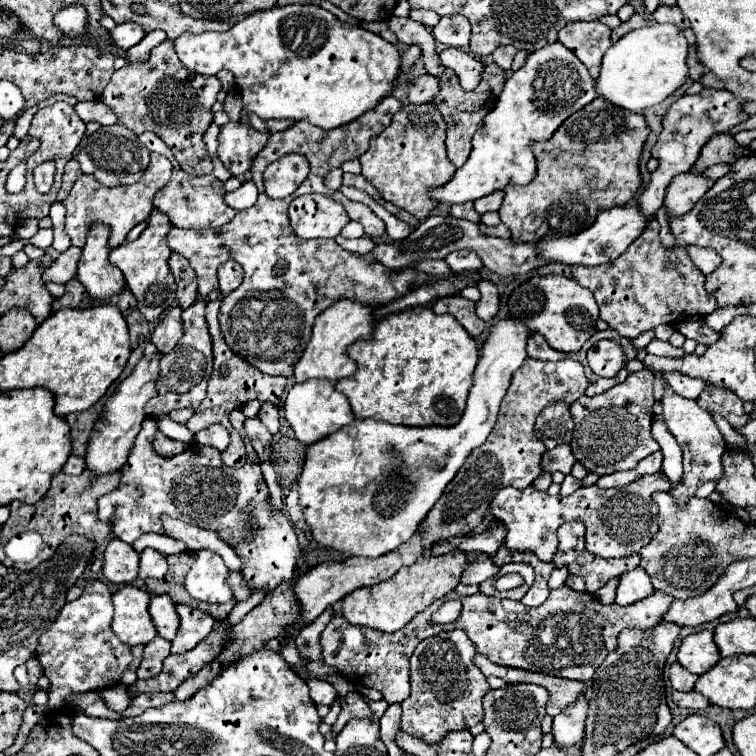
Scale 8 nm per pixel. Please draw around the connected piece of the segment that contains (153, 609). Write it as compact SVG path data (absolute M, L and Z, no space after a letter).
M164 594L160 596L150 596L150 606L148 606L148 612L154 620L154 626L158 630L158 636L166 638L166 640L172 640L176 636L176 630L178 630L178 614L174 610L174 604L172 600Z

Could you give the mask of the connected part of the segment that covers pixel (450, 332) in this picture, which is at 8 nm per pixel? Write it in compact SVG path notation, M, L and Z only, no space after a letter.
M418 306L418 308L408 308L404 312L396 312L392 316L386 316L378 322L378 326L374 328L372 332L372 338L370 340L356 340L352 346L348 346L348 356L352 360L356 360L358 364L358 370L354 376L348 376L348 378L342 378L336 382L336 390L342 392L350 406L352 406L352 412L358 416L358 418L376 418L376 420L384 420L384 422L390 422L390 424L402 424L402 426L454 426L462 412L464 412L464 406L466 406L466 398L468 398L468 390L472 388L472 374L474 374L474 368L478 364L478 358L480 358L480 352L478 352L478 346L474 342L474 338L448 314L434 314L428 306Z

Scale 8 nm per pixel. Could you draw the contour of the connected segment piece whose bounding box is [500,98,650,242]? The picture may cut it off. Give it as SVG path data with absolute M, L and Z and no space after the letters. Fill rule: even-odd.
M596 98L584 110L578 110L576 114L572 114L572 118L566 118L566 122L556 130L556 134L548 142L532 142L532 152L536 156L536 166L538 166L536 178L526 186L508 186L504 190L506 196L500 206L502 222L512 228L512 240L536 242L550 232L556 236L576 234L592 226L596 216L602 210L624 206L628 200L632 200L632 196L640 186L638 156L648 134L650 134L650 128L642 114L620 110L612 104L606 104L602 98ZM528 214L536 214L540 218L544 216L540 228L534 232L528 232L522 228L524 218Z

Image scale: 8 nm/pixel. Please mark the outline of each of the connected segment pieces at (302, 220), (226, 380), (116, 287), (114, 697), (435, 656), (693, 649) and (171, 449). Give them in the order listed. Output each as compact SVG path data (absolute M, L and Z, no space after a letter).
M322 194L300 196L288 208L290 226L300 238L336 238L350 220L342 204Z
M220 298L214 300L214 302L208 302L206 306L206 322L208 322L208 330L210 330L210 336L212 336L212 350L214 350L214 358L216 358L216 370L212 370L212 376L208 380L208 392L206 392L206 398L202 402L202 406L198 406L198 410L192 414L192 418L188 420L188 430L192 430L194 434L198 430L204 430L206 426L210 424L222 424L228 432L230 432L230 446L228 450L222 452L222 462L226 466L242 466L246 462L246 448L244 448L244 442L240 440L240 434L234 432L234 428L230 426L230 420L228 420L228 414L234 410L234 408L242 408L248 400L268 400L272 404L280 404L282 400L282 394L284 394L284 388L286 388L286 378L284 376L268 376L268 374L262 374L260 370L252 368L248 362L244 362L242 358L238 358L224 342L222 334L220 334L220 328L218 328L218 306L220 306Z
M92 224L78 262L76 278L86 288L86 292L96 300L118 296L126 288L122 270L108 260L108 236L110 228L106 224Z
M118 684L118 686L112 686L112 688L108 688L108 690L102 690L104 700L106 700L106 704L108 704L112 710L122 712L124 708L130 706L130 698L128 698L128 694L126 694L126 688L128 688L128 686Z
M444 630L432 638L426 638L418 644L410 658L410 696L402 702L402 730L408 734L414 734L430 744L444 738L450 730L468 730L470 726L478 724L482 720L482 696L490 690L486 676L476 668L472 658L476 656L476 646L468 640L466 632L456 630Z
M702 630L690 634L682 640L678 650L678 662L688 668L692 674L708 672L720 660L718 648L714 644L714 634L710 630Z
M156 434L156 440L154 440L154 450L160 454L160 456L174 456L174 454L180 454L186 450L186 444L184 442L176 442L164 434Z

